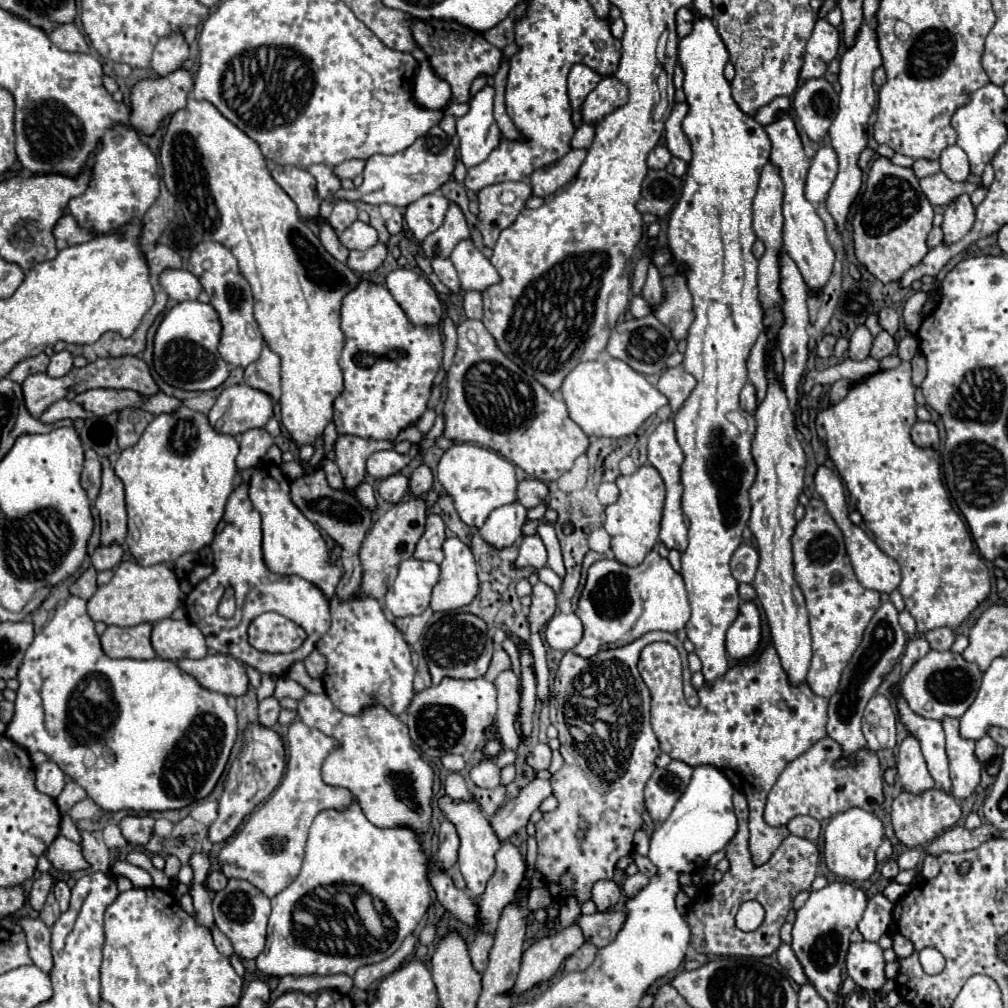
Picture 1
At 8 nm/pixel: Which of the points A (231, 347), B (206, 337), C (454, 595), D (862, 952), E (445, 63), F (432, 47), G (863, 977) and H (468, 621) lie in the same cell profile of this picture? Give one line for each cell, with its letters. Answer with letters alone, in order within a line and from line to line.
A
B
C
D G
E F
H

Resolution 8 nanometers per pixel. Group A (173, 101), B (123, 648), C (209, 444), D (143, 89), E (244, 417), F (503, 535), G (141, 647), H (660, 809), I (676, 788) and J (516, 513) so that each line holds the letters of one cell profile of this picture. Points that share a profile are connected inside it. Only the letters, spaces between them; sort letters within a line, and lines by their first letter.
A D
B G
C
E
F J
H I

